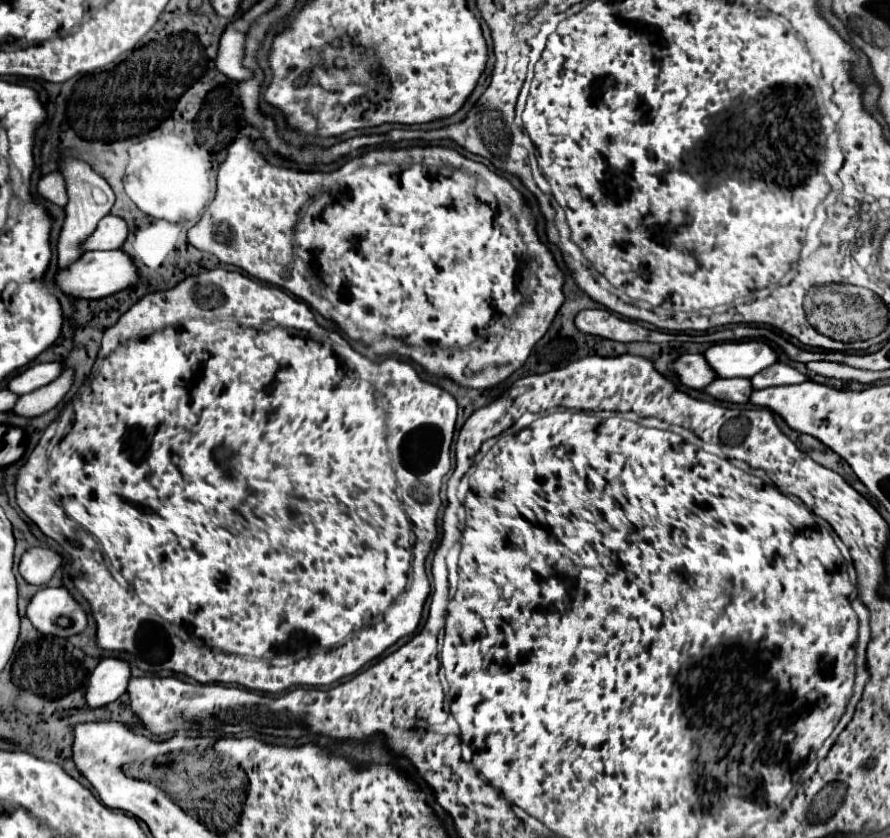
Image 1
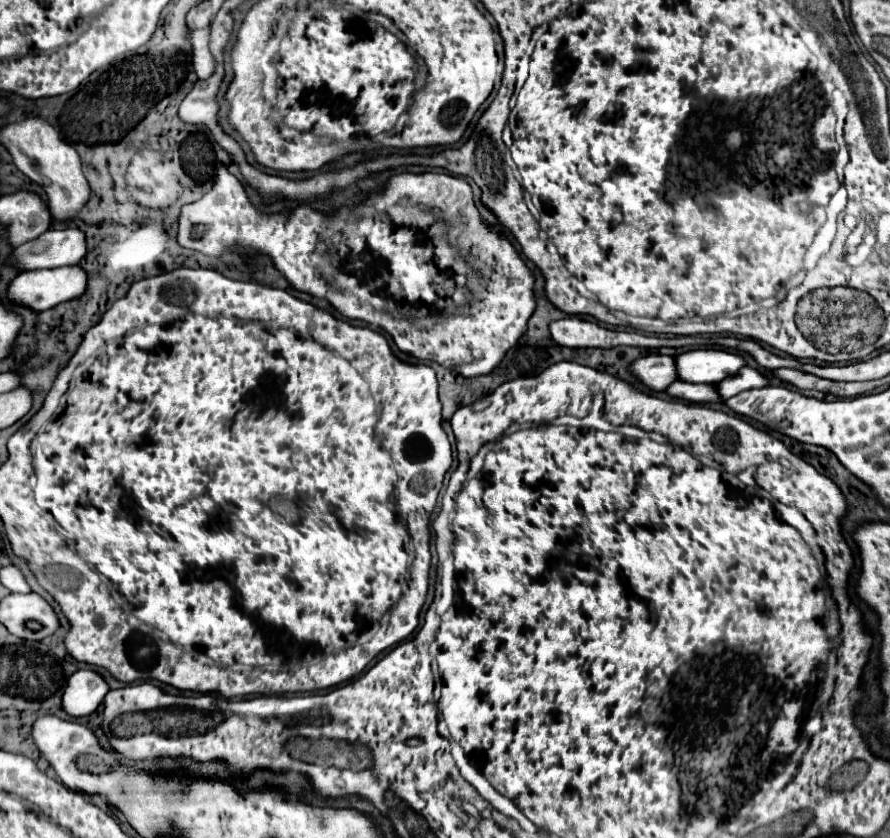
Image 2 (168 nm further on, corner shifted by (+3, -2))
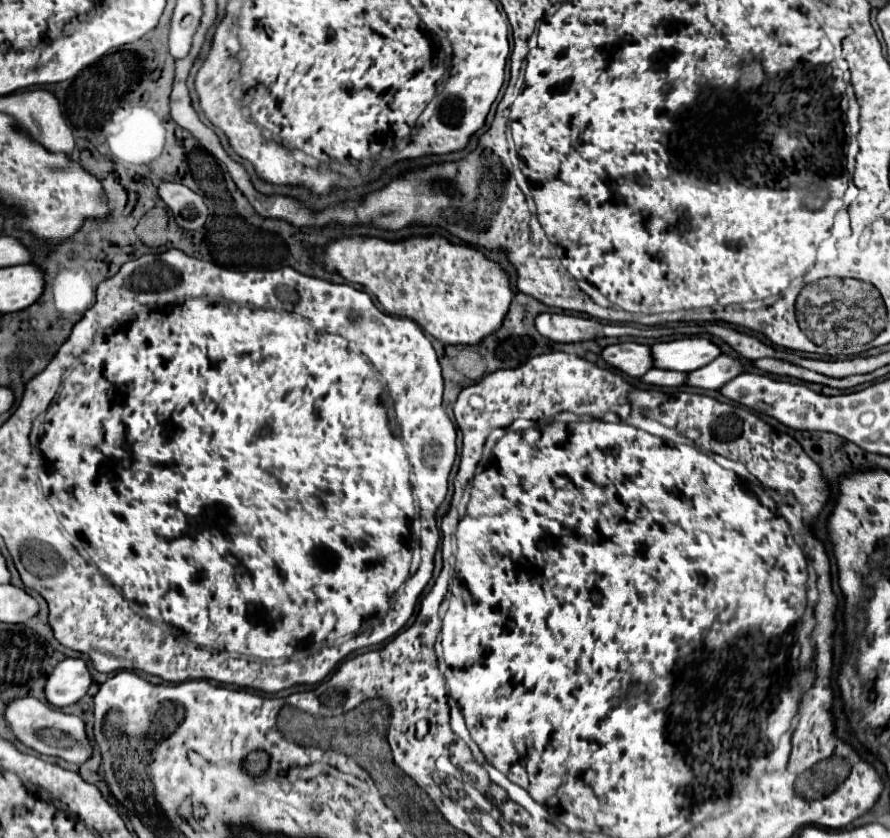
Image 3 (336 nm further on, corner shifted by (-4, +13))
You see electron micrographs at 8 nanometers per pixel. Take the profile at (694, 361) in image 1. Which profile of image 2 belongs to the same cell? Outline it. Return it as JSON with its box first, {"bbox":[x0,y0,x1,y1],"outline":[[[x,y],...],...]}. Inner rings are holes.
{"bbox":[628,356,676,390],"outline":[[[644,356],[634,360],[628,366],[628,372],[632,376],[636,376],[644,386],[648,386],[650,390],[664,390],[668,388],[668,384],[672,384],[676,378],[674,372],[674,358],[670,356]]]}

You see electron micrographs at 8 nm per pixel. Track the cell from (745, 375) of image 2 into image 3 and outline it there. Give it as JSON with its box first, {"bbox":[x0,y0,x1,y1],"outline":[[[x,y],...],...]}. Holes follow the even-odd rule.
{"bbox":[687,355,745,389],"outline":[[[721,355],[713,359],[709,365],[705,365],[703,369],[689,373],[687,385],[701,387],[701,389],[721,389],[725,383],[739,377],[741,373],[745,373],[741,359],[731,355]]]}

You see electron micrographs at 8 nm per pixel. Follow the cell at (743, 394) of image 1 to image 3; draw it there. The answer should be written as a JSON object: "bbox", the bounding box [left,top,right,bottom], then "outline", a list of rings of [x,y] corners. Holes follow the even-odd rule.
{"bbox":[641,369,687,387],"outline":[[[653,369],[649,375],[645,375],[641,381],[657,387],[681,387],[685,385],[687,373],[677,373],[677,371],[667,371],[667,369]]]}

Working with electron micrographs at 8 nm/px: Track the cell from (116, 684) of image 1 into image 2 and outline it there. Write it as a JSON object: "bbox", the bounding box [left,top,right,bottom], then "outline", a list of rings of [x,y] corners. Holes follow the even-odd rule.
{"bbox":[62,670,108,718],"outline":[[[78,670],[70,680],[66,680],[66,688],[62,692],[62,710],[72,718],[92,714],[104,700],[108,692],[108,684],[94,670]]]}

